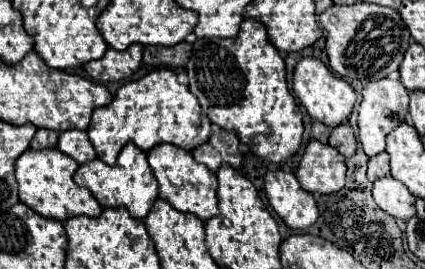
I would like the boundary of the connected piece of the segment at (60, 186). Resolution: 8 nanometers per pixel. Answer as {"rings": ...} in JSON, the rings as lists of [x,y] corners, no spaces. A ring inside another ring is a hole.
{"rings":[[[56,148],[48,150],[26,150],[16,160],[16,180],[20,184],[20,200],[30,206],[36,214],[42,214],[46,218],[54,220],[68,220],[72,216],[100,216],[102,206],[96,202],[96,198],[90,194],[90,190],[80,188],[72,176],[78,170],[78,162],[74,162],[70,156],[58,152]]]}

